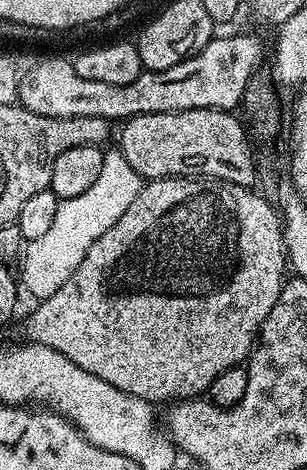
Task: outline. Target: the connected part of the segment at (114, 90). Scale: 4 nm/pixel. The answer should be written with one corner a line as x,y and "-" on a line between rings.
232,34
229,38
213,37
212,41
194,56
165,70
145,70
130,84
106,84
86,80
74,72
74,64
67,57
48,56
48,82
32,76
26,86
18,86
19,105
38,116
98,116
109,120
127,120
139,114
173,114
179,110
210,108
235,111
244,101
248,83
253,81
264,46
252,34

